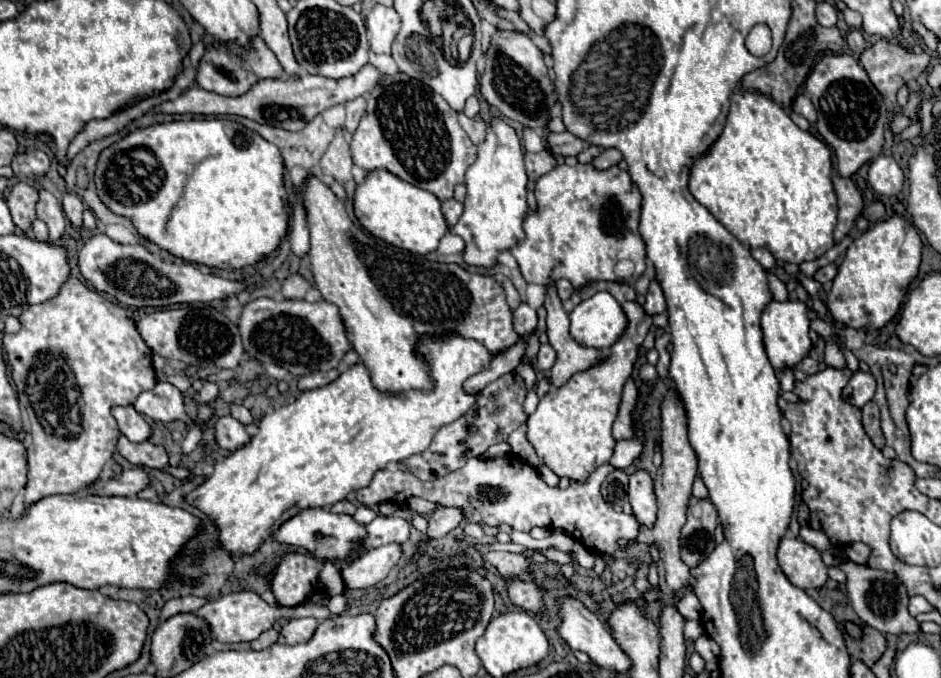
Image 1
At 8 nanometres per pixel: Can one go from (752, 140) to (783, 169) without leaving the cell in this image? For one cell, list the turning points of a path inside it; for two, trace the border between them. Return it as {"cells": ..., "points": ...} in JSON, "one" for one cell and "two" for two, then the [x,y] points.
{"cells":"one","points":[[766,147]]}

